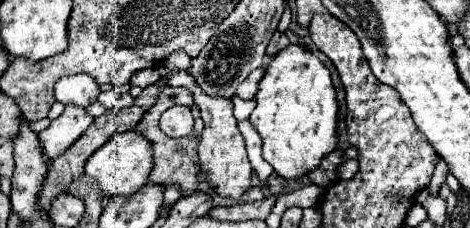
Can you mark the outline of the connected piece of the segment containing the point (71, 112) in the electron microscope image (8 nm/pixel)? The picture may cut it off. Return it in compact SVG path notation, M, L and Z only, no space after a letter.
M71 103L65 105L65 111L57 119L53 119L45 131L39 133L43 153L47 153L49 159L57 157L69 145L73 145L91 123L93 117L87 113L85 107L77 107Z

